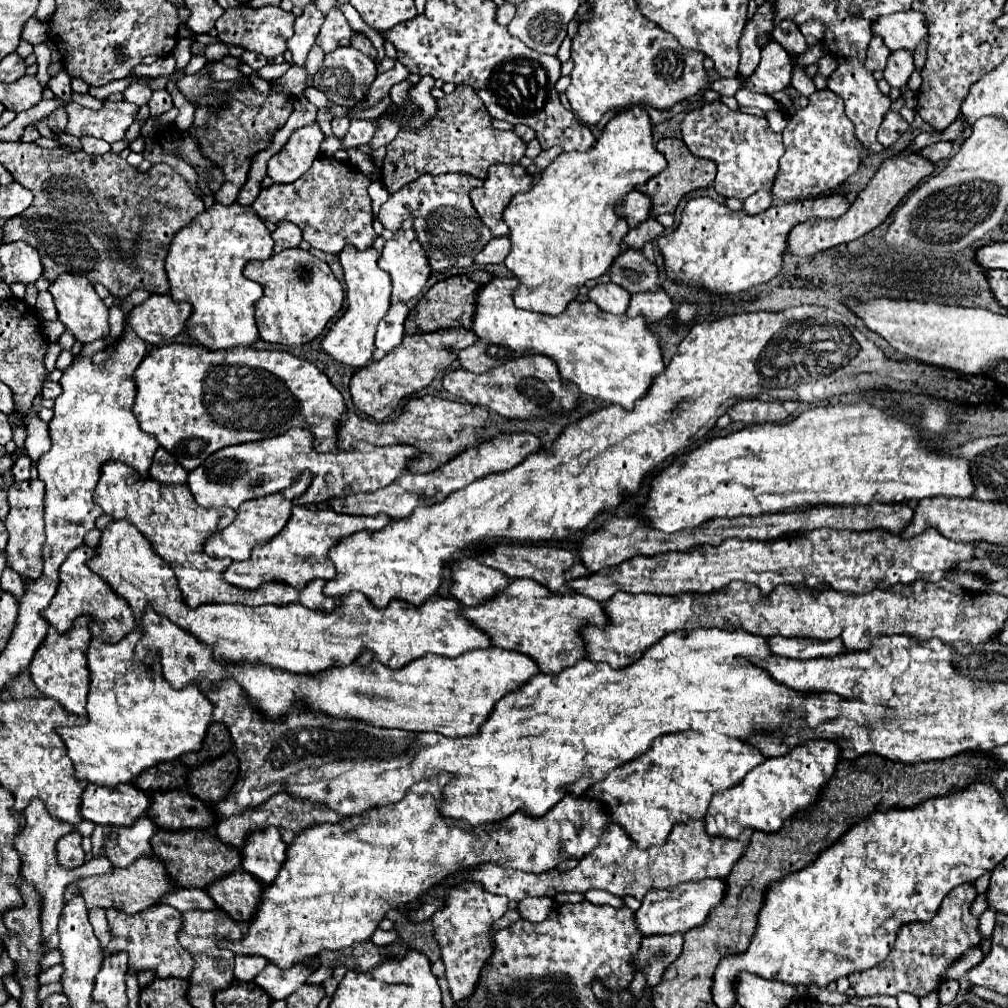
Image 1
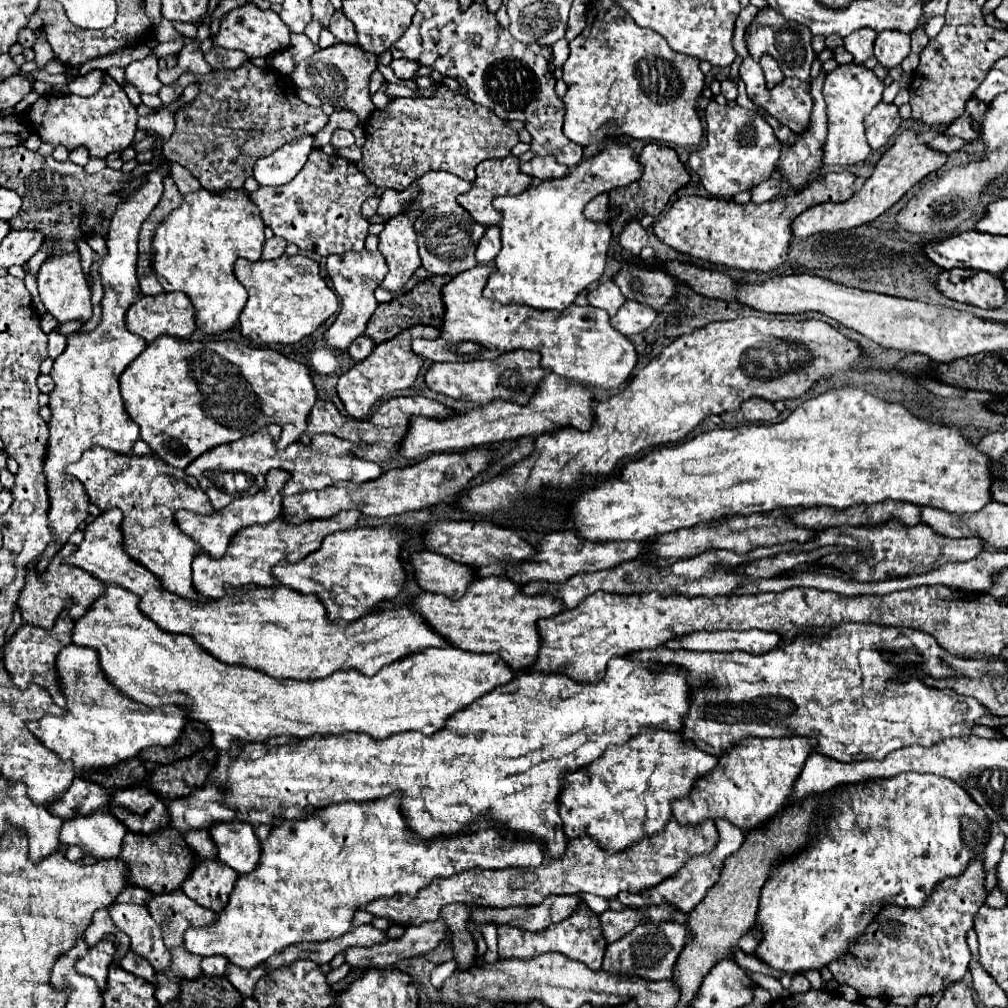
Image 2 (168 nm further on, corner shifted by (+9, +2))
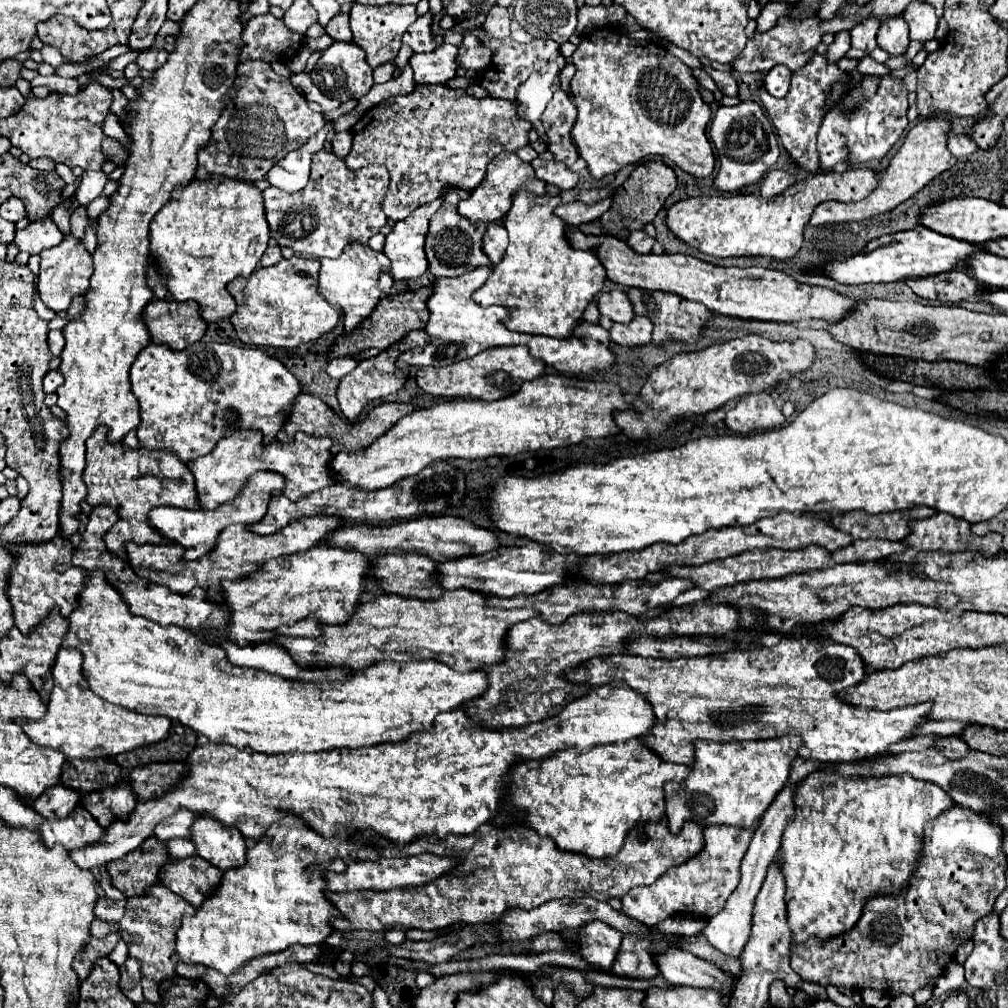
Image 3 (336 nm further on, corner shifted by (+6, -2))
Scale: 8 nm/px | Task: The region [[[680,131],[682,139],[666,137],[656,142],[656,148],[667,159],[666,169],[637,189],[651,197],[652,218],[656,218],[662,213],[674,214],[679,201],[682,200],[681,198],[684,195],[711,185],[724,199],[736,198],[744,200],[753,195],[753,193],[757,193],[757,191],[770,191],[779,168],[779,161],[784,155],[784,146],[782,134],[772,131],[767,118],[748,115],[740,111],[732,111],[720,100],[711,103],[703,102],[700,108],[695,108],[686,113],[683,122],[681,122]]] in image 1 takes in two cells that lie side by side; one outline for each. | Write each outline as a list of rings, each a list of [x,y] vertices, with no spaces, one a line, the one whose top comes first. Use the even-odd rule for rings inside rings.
[[[720,100],[703,102],[700,108],[686,113],[680,131],[685,146],[693,155],[717,163],[717,176],[712,186],[722,198],[744,200],[757,191],[770,191],[784,146],[782,134],[772,131],[764,116],[732,111]]]
[[[666,137],[656,142],[656,148],[665,155],[667,159],[666,169],[659,172],[658,175],[649,179],[645,185],[639,186],[637,189],[646,195],[649,195],[652,200],[652,218],[656,218],[662,213],[674,214],[684,195],[703,189],[713,184],[717,176],[717,163],[711,159],[704,159],[693,155],[685,146],[683,139],[677,137]]]

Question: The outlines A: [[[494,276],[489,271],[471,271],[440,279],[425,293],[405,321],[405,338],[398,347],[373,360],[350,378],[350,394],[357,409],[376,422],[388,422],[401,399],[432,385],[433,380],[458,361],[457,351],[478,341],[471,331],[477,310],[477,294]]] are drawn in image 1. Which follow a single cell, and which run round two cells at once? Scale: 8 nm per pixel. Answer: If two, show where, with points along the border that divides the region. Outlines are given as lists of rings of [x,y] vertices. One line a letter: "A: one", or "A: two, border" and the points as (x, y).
A: two, border (470, 329), (458, 326), (441, 328), (430, 332), (405, 334)

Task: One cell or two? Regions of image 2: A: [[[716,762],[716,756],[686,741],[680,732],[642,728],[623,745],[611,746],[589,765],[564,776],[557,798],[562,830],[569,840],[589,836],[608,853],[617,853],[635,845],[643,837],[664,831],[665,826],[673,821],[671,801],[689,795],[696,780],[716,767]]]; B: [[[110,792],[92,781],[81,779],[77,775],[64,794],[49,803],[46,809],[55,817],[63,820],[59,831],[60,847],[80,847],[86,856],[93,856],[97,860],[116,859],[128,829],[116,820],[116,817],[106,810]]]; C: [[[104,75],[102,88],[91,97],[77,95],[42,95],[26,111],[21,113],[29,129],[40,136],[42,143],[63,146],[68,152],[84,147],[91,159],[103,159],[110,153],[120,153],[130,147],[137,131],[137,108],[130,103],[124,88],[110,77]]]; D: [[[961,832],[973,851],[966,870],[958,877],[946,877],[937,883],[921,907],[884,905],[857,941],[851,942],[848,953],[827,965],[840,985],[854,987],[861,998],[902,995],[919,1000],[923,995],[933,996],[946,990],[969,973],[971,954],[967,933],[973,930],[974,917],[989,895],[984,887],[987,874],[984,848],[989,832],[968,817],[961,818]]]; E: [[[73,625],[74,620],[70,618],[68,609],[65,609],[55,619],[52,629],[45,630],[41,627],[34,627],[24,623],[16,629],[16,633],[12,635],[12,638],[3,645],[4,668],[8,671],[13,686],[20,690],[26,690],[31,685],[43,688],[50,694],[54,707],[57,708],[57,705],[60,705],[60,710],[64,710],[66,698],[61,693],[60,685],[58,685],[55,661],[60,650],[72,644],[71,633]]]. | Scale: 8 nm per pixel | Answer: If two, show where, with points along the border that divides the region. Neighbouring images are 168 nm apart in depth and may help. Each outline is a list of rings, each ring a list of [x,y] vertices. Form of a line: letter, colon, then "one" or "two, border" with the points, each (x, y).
A: one
B: two, border (105, 809), (97, 809), (87, 814), (76, 814), (63, 820)
C: one
D: one
E: one

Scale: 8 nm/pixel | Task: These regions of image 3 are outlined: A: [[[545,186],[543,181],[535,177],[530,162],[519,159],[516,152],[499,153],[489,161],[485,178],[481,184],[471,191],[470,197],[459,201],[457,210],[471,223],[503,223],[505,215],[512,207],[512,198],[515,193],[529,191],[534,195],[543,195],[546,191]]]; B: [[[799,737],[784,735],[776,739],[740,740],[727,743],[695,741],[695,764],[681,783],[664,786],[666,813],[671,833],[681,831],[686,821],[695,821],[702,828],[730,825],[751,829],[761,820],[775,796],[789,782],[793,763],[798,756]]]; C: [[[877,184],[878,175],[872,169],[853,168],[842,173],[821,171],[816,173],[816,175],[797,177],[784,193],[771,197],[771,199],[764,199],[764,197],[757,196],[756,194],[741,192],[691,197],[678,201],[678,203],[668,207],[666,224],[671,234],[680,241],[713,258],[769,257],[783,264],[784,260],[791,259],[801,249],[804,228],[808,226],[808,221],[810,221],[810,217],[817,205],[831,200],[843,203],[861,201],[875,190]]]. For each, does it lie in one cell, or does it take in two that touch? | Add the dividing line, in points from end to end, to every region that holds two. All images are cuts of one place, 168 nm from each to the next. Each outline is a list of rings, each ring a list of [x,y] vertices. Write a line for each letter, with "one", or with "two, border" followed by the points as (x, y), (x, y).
A: one
B: one
C: one

